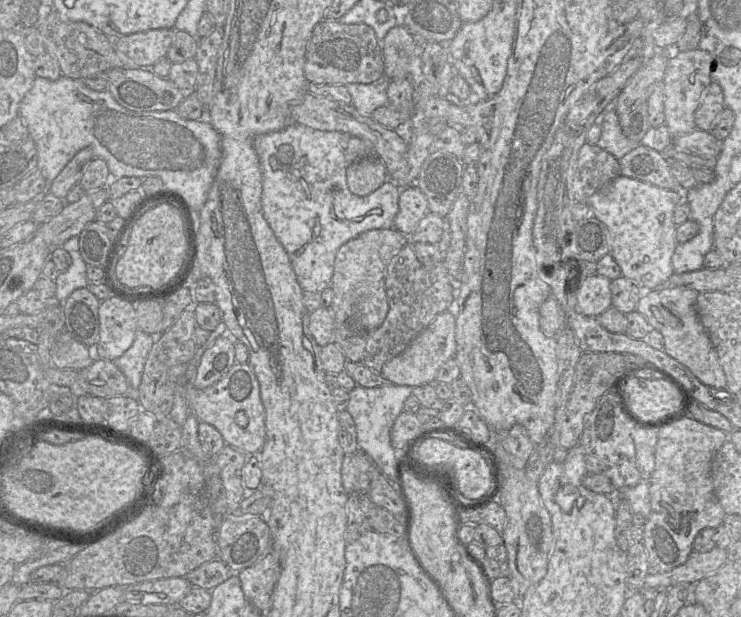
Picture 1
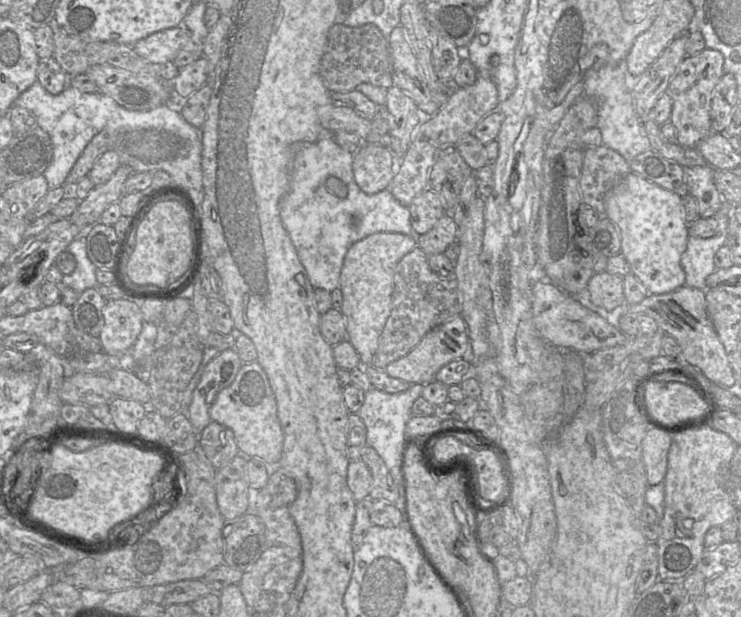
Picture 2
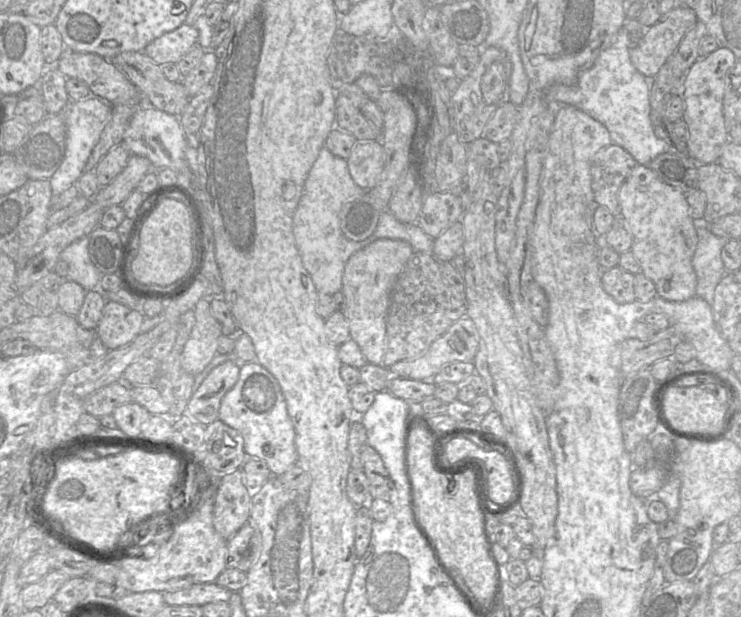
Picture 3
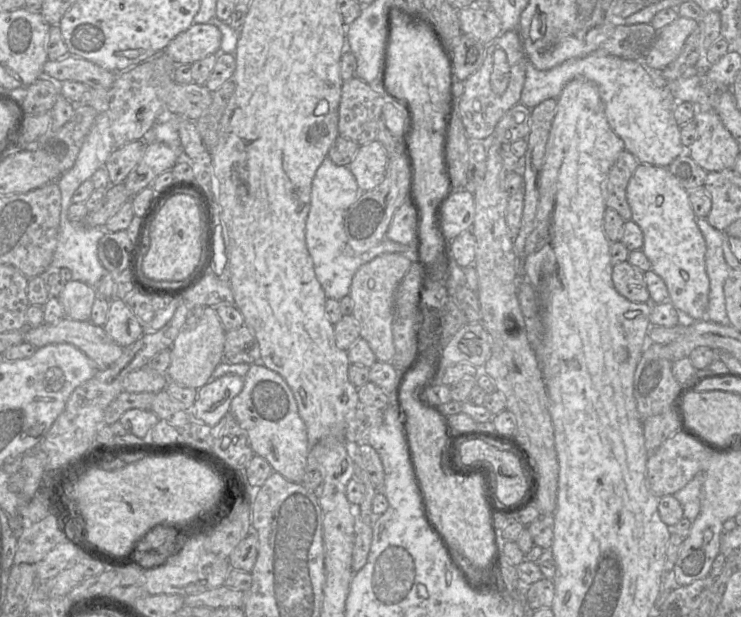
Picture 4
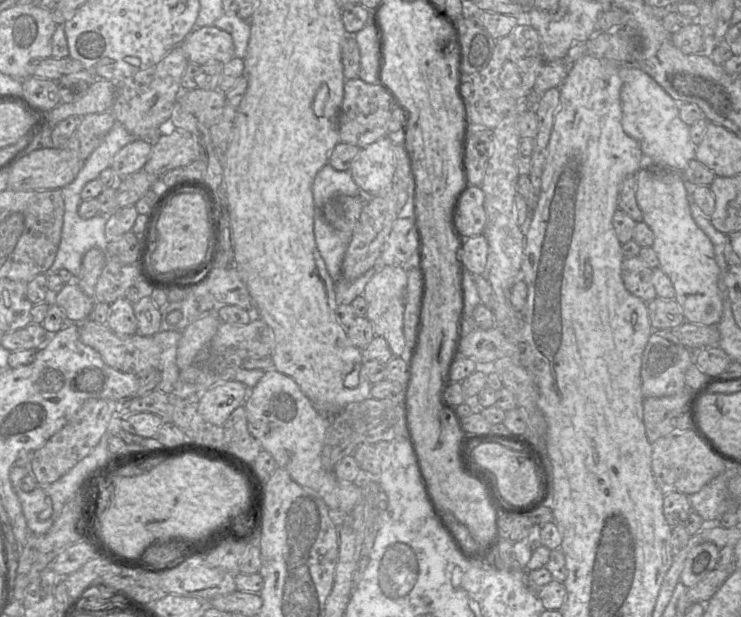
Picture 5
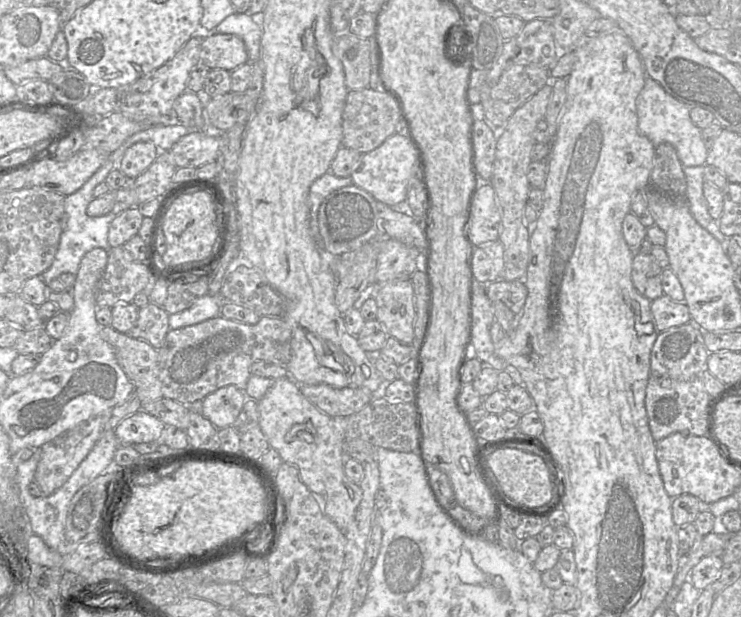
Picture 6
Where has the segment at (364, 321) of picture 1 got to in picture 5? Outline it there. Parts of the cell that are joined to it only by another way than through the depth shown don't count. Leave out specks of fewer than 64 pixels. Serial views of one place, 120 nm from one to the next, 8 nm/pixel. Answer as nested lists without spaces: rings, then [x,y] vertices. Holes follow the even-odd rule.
[[[384,266],[366,284],[361,295],[367,303],[366,318],[372,324],[375,337],[379,336],[386,340],[393,357],[400,357],[405,351],[403,314],[407,280],[406,266]]]

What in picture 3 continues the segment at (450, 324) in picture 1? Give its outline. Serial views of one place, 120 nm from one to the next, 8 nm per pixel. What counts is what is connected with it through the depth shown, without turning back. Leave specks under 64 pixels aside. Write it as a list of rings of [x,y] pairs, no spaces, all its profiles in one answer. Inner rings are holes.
[[[464,316],[453,323],[448,330],[436,339],[427,352],[419,358],[396,362],[389,371],[392,377],[422,381],[434,377],[442,368],[454,362],[473,362],[479,348],[479,333],[474,322]]]

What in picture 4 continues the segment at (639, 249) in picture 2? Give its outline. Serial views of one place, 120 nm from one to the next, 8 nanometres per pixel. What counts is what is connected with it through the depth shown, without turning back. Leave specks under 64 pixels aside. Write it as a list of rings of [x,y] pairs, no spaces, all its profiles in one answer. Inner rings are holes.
[[[639,163],[626,188],[626,199],[631,209],[632,221],[642,230],[644,243],[642,251],[651,264],[651,270],[665,282],[669,301],[677,310],[683,311],[693,320],[706,319],[709,295],[709,278],[705,269],[705,239],[698,228],[689,200],[690,192],[685,190],[666,167]]]

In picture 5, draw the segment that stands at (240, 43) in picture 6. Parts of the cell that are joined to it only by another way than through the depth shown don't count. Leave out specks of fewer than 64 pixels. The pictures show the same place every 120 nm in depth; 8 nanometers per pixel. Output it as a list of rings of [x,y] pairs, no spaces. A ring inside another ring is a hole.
[[[216,26],[195,28],[183,40],[181,46],[191,63],[227,63],[235,56],[232,36]]]

